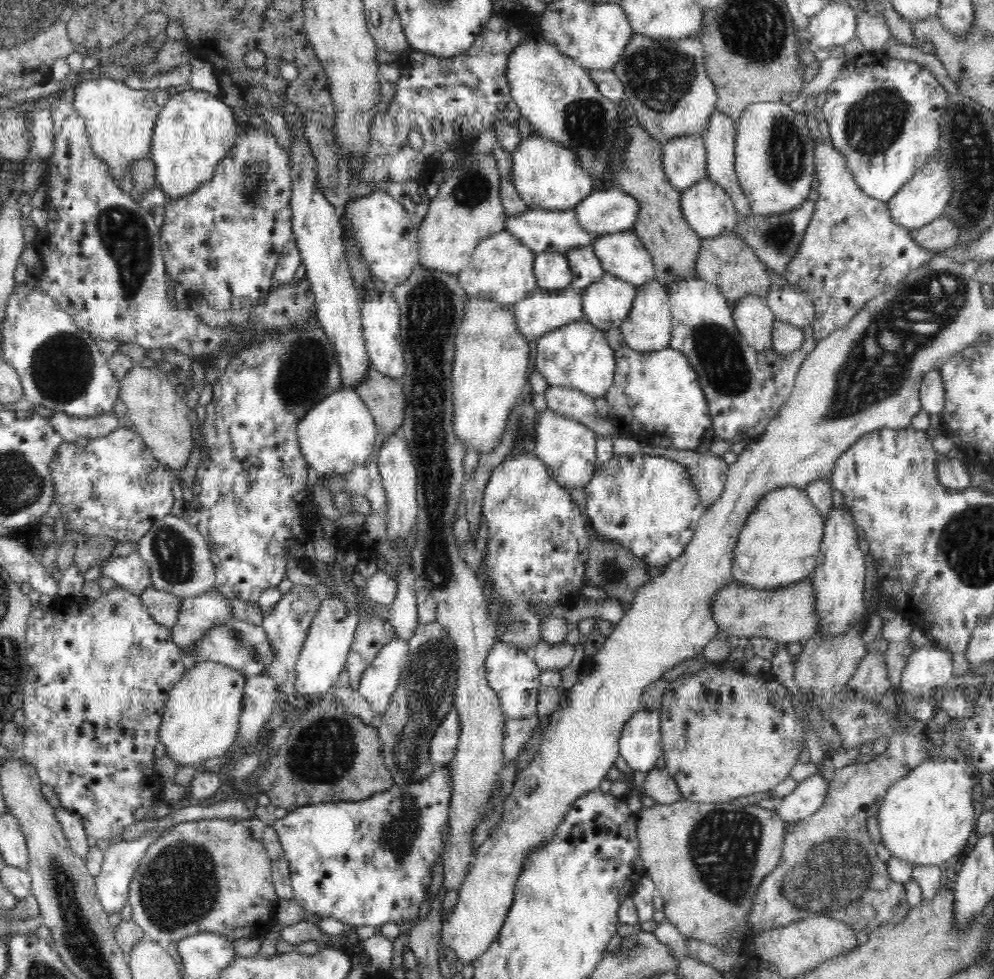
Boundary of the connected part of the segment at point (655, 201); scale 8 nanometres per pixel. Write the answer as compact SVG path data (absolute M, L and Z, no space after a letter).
M626 120L626 132L628 132L628 144L620 168L613 173L612 186L620 188L622 192L638 201L639 213L632 230L651 254L656 281L664 285L667 290L672 281L684 277L696 277L696 258L703 239L683 217L681 191L674 188L664 174L663 144L648 134L639 120L635 122Z

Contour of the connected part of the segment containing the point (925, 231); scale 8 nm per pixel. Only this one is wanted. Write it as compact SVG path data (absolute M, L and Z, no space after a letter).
M938 216L926 226L920 226L910 231L910 236L916 244L930 252L944 252L948 248L957 245L958 229L947 216Z

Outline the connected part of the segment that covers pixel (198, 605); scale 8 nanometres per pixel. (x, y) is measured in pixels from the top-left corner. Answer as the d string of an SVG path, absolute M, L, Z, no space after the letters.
M216 590L182 598L180 612L176 624L171 627L171 633L186 669L197 662L194 654L206 632L233 617L230 601Z

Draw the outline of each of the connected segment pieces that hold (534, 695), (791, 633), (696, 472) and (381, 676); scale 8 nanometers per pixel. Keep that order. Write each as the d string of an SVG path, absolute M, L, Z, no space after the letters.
M497 643L487 654L485 677L500 699L500 708L505 718L529 718L537 714L538 688L541 670L538 668L531 653L518 651L512 645Z
M802 579L783 589L762 590L743 585L734 580L728 582L712 600L712 618L718 623L718 633L733 637L769 638L776 643L803 643L816 635L818 613L816 613L816 593L812 579Z
M678 449L664 450L662 456L686 467L689 479L698 491L704 507L708 508L721 496L729 470L729 465L722 457L710 451L700 454L696 450Z
M394 637L368 665L357 691L381 714L392 702L409 654L409 642Z

